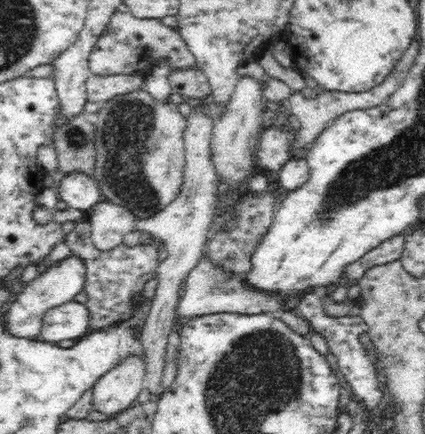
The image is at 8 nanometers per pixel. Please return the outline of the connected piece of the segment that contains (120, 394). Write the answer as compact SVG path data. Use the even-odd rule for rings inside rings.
M128 356L103 374L92 389L92 410L110 417L126 411L145 388L144 356Z

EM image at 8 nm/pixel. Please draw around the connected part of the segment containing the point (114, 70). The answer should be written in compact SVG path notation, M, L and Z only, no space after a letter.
M122 3L112 14L102 36L99 36L90 54L88 66L94 76L130 74L144 78L156 66L156 60L162 58L169 60L172 70L197 67L195 56L176 28L165 26L160 19L136 18Z

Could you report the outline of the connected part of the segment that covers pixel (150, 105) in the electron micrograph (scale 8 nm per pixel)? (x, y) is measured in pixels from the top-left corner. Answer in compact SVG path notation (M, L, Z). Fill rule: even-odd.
M144 88L115 96L100 104L96 118L98 120L93 124L96 129L96 162L92 177L97 182L103 199L132 211L137 219L152 216L168 206L178 196L183 183L186 111L178 109L170 100L154 99Z

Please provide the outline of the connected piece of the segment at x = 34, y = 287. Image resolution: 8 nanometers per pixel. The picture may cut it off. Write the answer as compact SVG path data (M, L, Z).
M70 254L61 262L52 264L45 272L29 282L23 292L18 294L16 301L8 306L1 322L4 331L17 338L33 339L41 335L45 313L56 306L73 301L74 297L84 290L84 282L86 282L86 267L82 258Z

